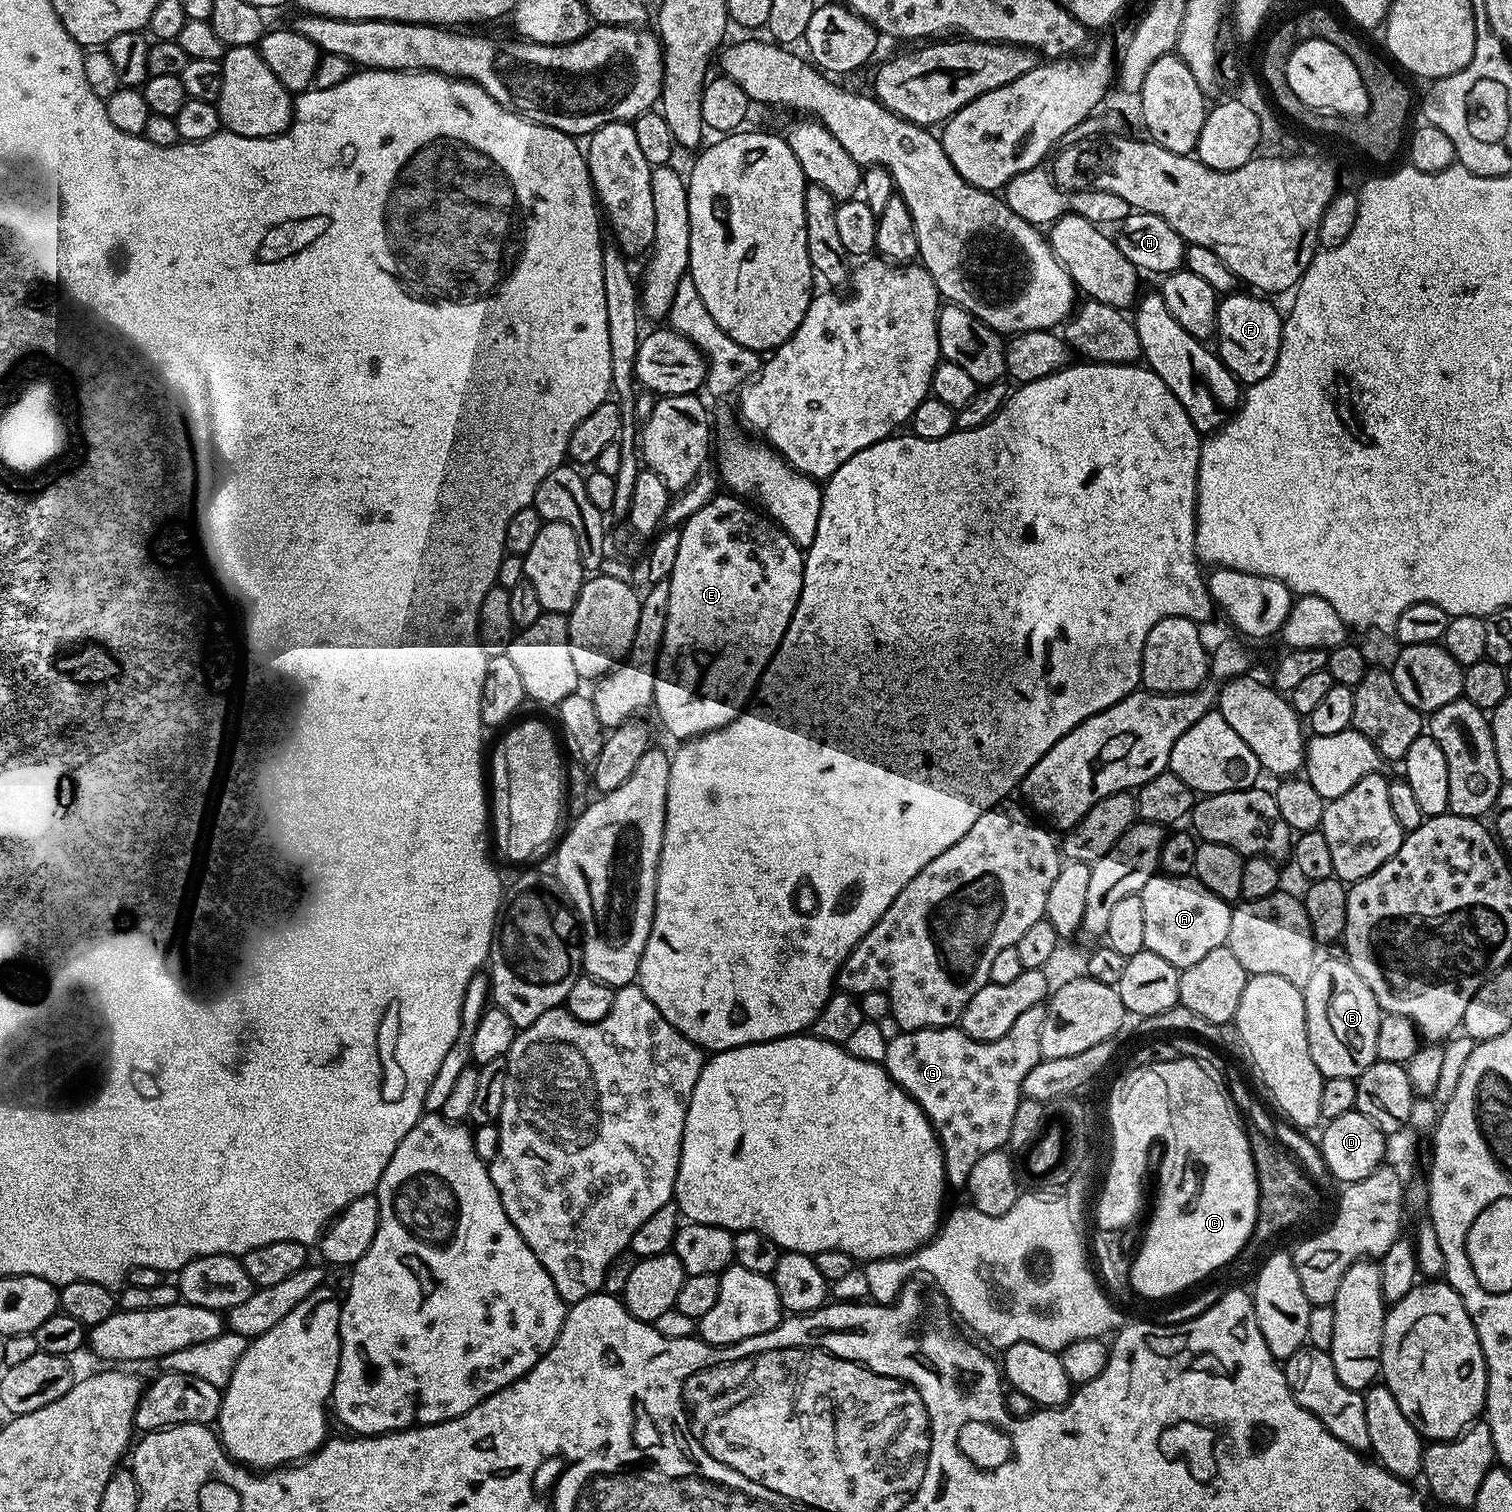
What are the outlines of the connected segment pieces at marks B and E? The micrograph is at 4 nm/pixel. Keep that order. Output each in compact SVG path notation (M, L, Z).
M1321 959L1316 965L1314 974L1310 974L1310 982L1306 982L1306 986L1302 990L1304 993L1304 1009L1306 1010L1306 1034L1308 1035L1308 1045L1310 1046L1310 1058L1314 1058L1314 1066L1318 1066L1321 1076L1325 1078L1355 1078L1361 1076L1369 1066L1377 1061L1378 1026L1380 1025L1382 1013L1378 1002L1374 998L1374 994L1370 994L1370 986L1366 986L1366 982L1362 982L1362 978L1358 978L1358 974L1354 971L1354 966L1350 966L1347 959L1339 959L1340 960Z
M732 494L713 496L710 502L706 502L706 506L702 506L702 510L698 510L691 518L684 521L680 528L678 558L674 558L674 570L668 580L670 614L666 618L664 642L660 646L663 663L656 669L656 685L654 686L654 712L660 715L665 730L676 739L676 742L683 742L694 736L718 730L745 711L746 705L753 699L756 685L760 682L760 675L764 673L770 658L778 650L778 646L782 642L782 634L786 634L786 626L790 626L790 618L798 606L802 578L804 577L804 558L805 553L802 549L777 524L772 523L763 511L757 510L751 503Z

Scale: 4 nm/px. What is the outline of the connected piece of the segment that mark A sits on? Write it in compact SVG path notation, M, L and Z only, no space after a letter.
M1151 876L1139 892L1142 911L1146 921L1144 947L1147 951L1166 958L1175 968L1194 966L1210 950L1225 947L1230 934L1230 918L1233 905L1218 898L1202 886L1199 880L1187 876Z

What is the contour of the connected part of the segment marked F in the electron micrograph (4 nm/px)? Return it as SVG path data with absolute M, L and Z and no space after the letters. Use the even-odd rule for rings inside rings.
M1240 291L1225 295L1216 305L1214 348L1224 367L1229 368L1241 385L1247 386L1262 382L1274 370L1282 346L1285 317L1268 301L1271 299Z

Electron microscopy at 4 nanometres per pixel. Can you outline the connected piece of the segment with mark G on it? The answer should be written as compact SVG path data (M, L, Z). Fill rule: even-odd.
M1044 1004L1030 1006L1026 1014L997 1040L975 1040L964 1033L963 1028L923 1028L922 1030L901 1030L896 1038L888 1041L883 1066L888 1076L907 1096L913 1096L920 1109L928 1115L932 1129L940 1139L944 1152L944 1178L949 1189L967 1189L970 1170L974 1162L991 1152L1001 1151L1010 1138L1010 1126L1014 1126L1014 1110L1022 1098L1022 1082L1026 1074L1034 1070L1041 1060L1042 1022L1046 1022Z

